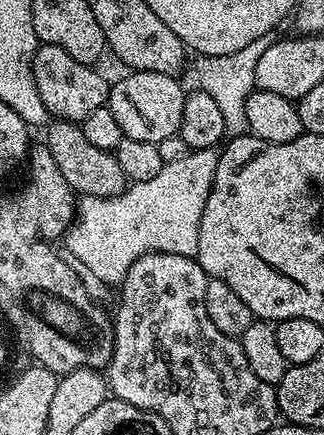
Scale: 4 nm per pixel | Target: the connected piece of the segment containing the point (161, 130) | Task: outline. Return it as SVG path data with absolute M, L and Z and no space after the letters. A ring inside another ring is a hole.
M130 71L110 87L108 108L116 118L123 137L141 139L143 143L161 146L169 137L178 137L180 118L184 116L184 99L187 90L182 89L177 76L160 75L156 71Z

